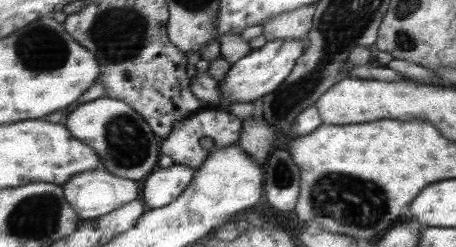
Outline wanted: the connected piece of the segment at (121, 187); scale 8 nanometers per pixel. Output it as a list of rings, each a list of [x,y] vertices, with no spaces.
[[[105,169],[77,174],[64,185],[67,199],[76,208],[82,221],[104,217],[139,197],[137,183],[121,179]]]

